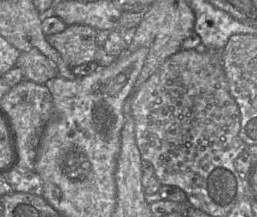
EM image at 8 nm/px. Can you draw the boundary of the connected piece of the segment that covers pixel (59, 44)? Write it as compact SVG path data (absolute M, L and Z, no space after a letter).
M88 25L67 26L61 33L46 36L65 63L71 68L95 62L98 31Z

